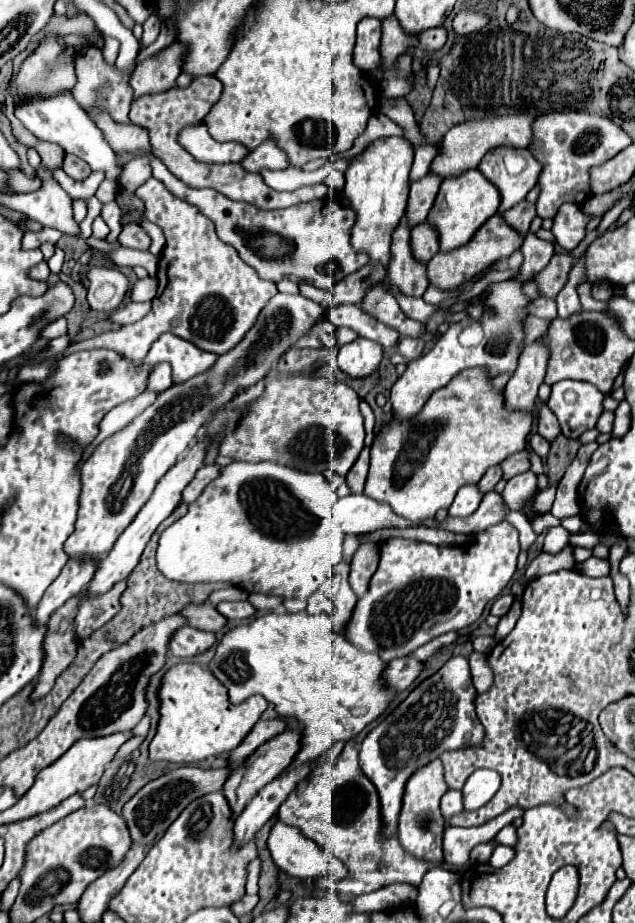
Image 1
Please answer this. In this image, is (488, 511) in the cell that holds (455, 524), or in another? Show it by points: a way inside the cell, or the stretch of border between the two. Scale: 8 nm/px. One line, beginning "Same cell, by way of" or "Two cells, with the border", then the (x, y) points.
Same cell, by way of (461, 527), (480, 512)

